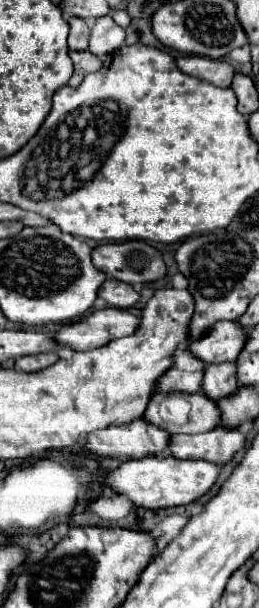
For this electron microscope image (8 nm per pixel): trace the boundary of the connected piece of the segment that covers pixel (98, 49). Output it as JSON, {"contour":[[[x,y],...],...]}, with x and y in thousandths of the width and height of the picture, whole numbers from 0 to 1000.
{"contour":[[[390,26],[351,43],[351,69],[344,82],[367,92],[405,92],[452,82],[483,69],[483,46],[452,43],[429,26]]]}

